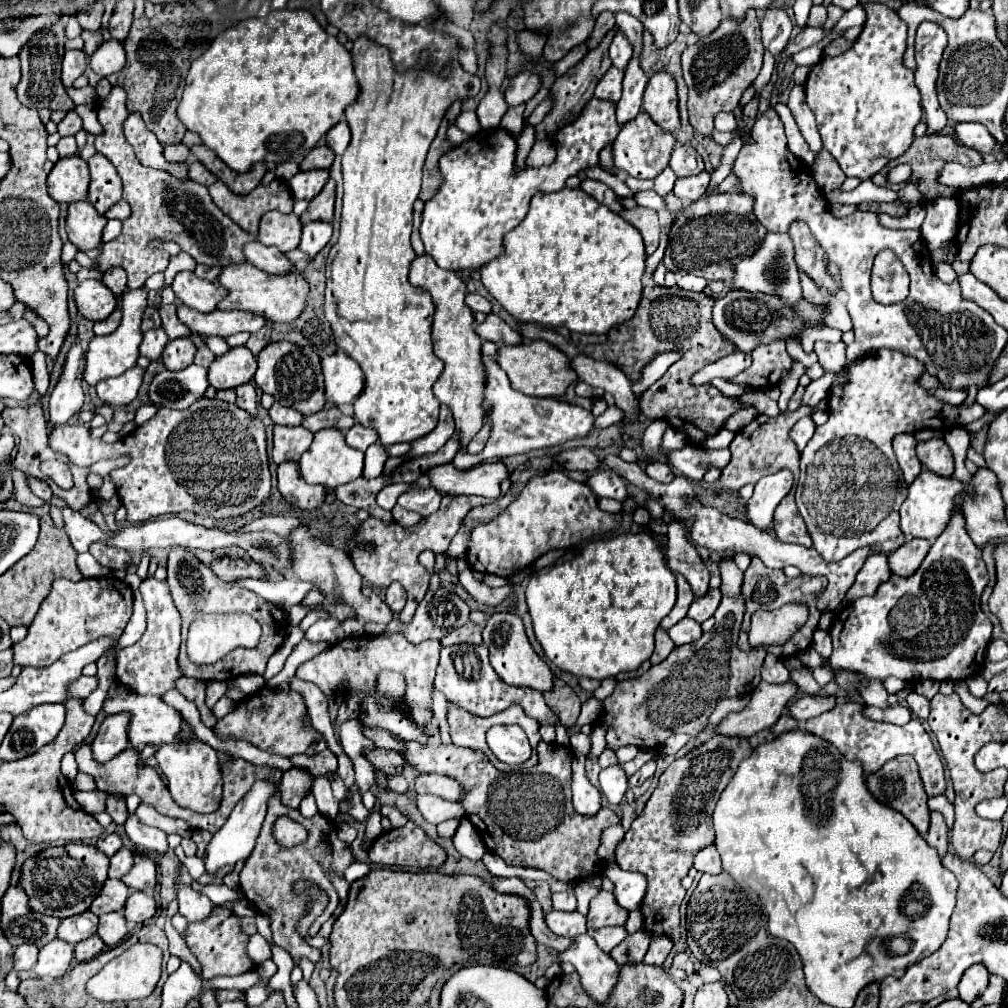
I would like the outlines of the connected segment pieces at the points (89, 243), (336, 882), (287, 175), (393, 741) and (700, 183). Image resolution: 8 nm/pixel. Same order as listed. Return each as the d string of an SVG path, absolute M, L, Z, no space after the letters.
M87 200L69 204L67 236L77 246L77 250L87 252L87 250L99 248L103 244L101 232L105 224L107 224L107 218L99 214Z
M328 871L328 878L332 882L338 896L341 901L345 901L345 904L347 902L348 898L348 893L349 893L349 888L350 884L344 879L339 877L337 874Z
M285 162L285 164L279 164L277 170L275 170L275 174L277 174L279 178L283 178L283 180L291 180L297 172L299 172L299 164L297 164L297 162Z
M363 726L363 734L373 742L375 748L393 750L393 752L399 752L401 756L405 754L405 742L403 742L399 736L387 732L387 730L383 730L383 728L369 728L369 726Z
M705 170L701 174L697 174L697 176L677 178L675 188L673 188L673 194L677 198L681 198L683 202L695 202L695 200L699 200L707 192L709 180L711 180L711 176Z

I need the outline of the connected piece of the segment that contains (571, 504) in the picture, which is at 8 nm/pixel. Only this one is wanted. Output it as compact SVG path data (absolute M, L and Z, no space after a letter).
M545 472L533 476L525 484L523 492L499 516L471 528L467 562L471 570L509 578L527 568L545 552L569 548L569 544L615 530L619 522L621 514L599 510L595 504L595 494L587 484L573 482L563 472Z

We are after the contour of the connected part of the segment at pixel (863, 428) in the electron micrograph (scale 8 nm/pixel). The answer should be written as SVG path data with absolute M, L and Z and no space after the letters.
M881 348L875 356L859 358L847 364L845 368L847 382L829 392L827 400L829 420L815 430L815 436L801 454L801 476L795 494L799 512L813 538L813 548L821 554L825 562L839 562L845 556L849 556L853 550L863 546L871 546L873 552L889 554L895 552L905 542L905 536L899 528L899 506L905 498L903 492L905 486L901 478L901 468L891 448L891 442L897 434L931 428L935 426L935 422L939 424L945 422L945 418L949 420L947 428L965 426L973 420L979 420L985 414L985 410L979 404L959 408L951 406L949 402L937 400L935 396L929 396L927 390L919 386L919 378L925 372L927 370L923 362L919 362L917 358L899 354L897 350Z

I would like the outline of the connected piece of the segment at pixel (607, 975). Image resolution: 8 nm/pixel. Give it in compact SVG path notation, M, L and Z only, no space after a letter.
M589 934L575 938L575 946L561 952L561 962L571 962L579 974L585 994L595 1004L605 1004L615 984L619 982L617 962L605 954Z

